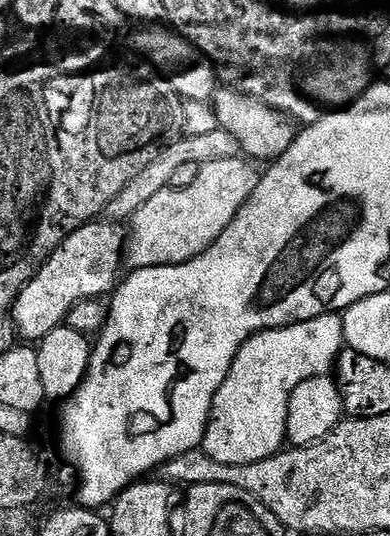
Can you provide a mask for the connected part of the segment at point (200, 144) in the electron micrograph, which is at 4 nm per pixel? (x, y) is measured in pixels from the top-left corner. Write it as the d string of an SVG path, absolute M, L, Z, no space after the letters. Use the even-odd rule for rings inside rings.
M217 129L208 134L198 136L183 134L174 144L166 146L155 157L153 164L149 164L149 168L145 168L145 172L137 172L137 176L133 176L133 180L129 180L129 184L125 184L125 188L121 188L121 192L117 192L117 196L113 196L113 200L109 200L105 211L106 217L111 220L129 220L145 203L153 200L153 196L157 196L157 192L170 187L175 170L179 166L197 164L201 167L213 160L238 158L240 154L241 151L237 140L229 132L225 132L224 130Z

